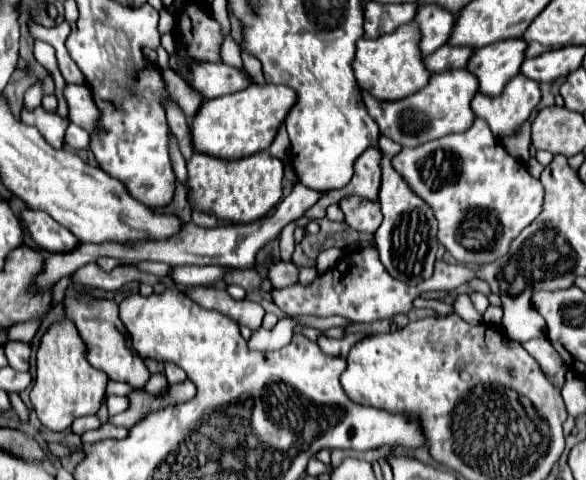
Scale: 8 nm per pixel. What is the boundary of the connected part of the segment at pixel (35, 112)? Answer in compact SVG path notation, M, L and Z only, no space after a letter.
M23 106L19 120L27 126L35 126L53 148L63 146L63 134L65 134L67 122L63 118L59 118L55 112L49 112L43 106L37 106L33 110Z

